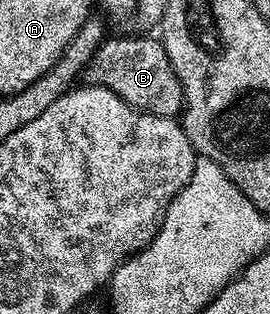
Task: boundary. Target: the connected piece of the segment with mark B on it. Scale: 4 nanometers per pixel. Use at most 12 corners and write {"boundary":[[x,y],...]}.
{"boundary":[[108,37],[90,85],[178,119],[183,89],[158,37]]}

